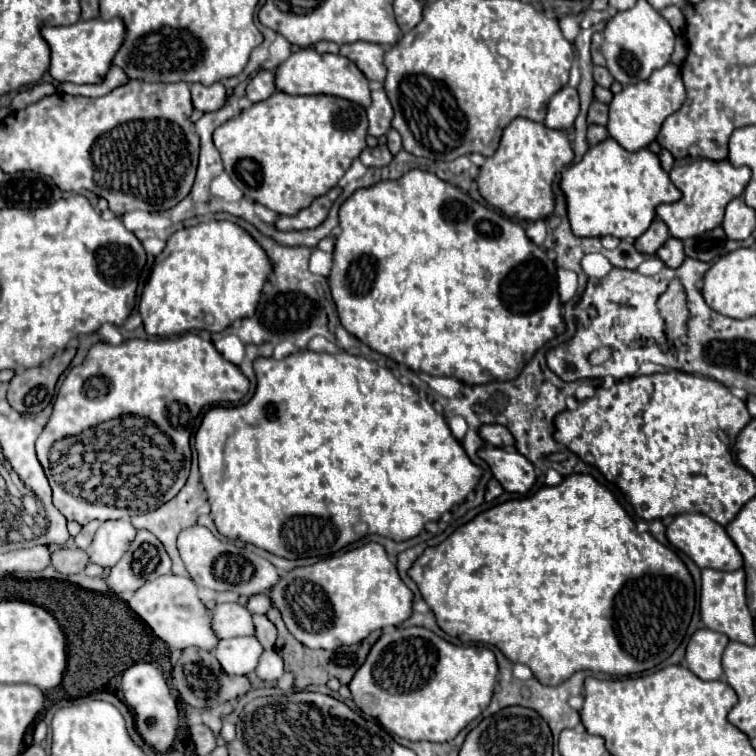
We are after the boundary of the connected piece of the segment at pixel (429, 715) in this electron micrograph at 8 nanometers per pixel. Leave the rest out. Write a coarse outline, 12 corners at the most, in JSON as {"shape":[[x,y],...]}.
{"shape":[[385,630],[349,688],[407,740],[449,742],[491,702],[489,648]]}

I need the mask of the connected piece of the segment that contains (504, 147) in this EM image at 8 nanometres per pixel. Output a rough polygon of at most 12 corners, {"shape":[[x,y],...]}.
{"shape":[[515,118],[481,166],[481,196],[513,220],[555,208],[563,130]]}

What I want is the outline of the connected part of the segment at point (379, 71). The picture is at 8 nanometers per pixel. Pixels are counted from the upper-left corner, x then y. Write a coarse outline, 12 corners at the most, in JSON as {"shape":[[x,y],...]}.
{"shape":[[343,44],[341,54],[369,78],[383,82],[383,46]]}

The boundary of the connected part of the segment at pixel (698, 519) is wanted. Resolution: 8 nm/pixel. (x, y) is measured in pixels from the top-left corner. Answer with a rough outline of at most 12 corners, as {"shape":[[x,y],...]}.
{"shape":[[679,514],[667,538],[699,568],[733,572],[743,556],[705,514]]}

